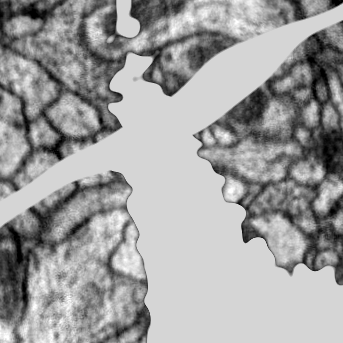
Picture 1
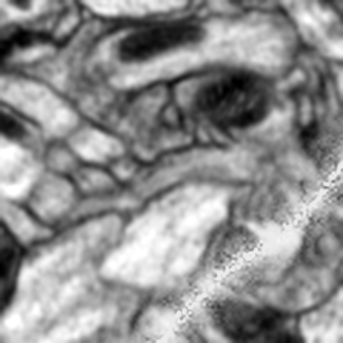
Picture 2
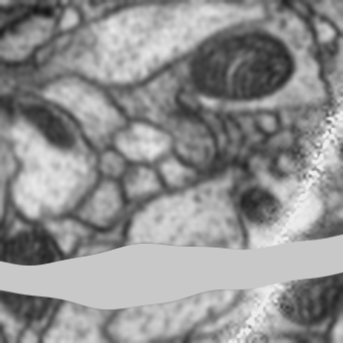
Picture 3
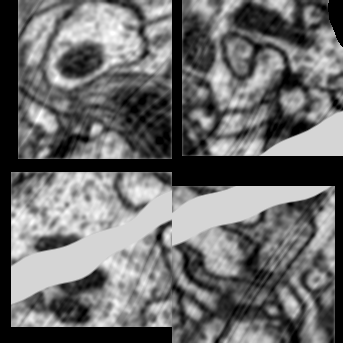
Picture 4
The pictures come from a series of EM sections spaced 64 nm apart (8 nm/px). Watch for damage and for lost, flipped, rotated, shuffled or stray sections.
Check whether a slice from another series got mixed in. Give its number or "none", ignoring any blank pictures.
4

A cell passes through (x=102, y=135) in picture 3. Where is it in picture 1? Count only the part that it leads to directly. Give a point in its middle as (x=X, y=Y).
(x=24, y=78)

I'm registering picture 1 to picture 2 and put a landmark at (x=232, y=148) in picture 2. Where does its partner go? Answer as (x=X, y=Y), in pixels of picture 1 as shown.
(x=239, y=149)

